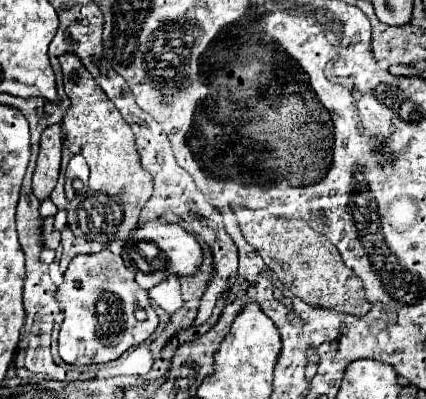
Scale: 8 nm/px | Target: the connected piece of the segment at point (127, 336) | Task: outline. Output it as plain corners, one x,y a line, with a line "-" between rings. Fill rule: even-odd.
111,251
75,255
63,275
63,283
55,291
55,299
59,301
61,311
65,315
61,329
59,329
59,355
69,365
91,365
91,363
113,361
121,357
129,347
141,345
143,341
147,341
159,323
153,307
149,305
147,291
135,283
135,273
123,265
123,259
119,255
113,255
-
137,307
147,309
145,321
137,321
135,317

